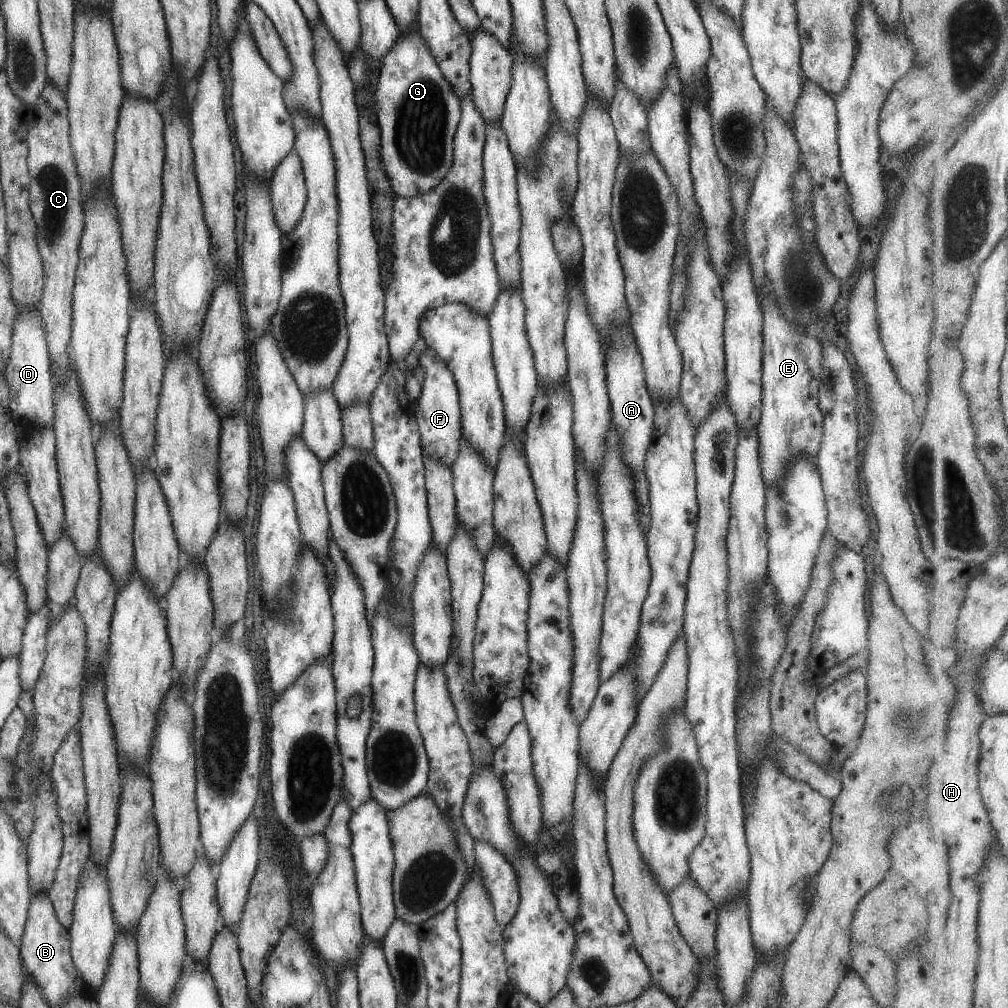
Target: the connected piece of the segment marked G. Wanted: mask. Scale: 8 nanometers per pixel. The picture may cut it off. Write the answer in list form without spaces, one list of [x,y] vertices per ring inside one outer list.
[[[417,28],[400,33],[380,60],[372,98],[374,118],[379,129],[378,157],[393,194],[410,199],[430,191],[443,180],[452,163],[452,138],[460,119],[460,100],[443,78]]]

